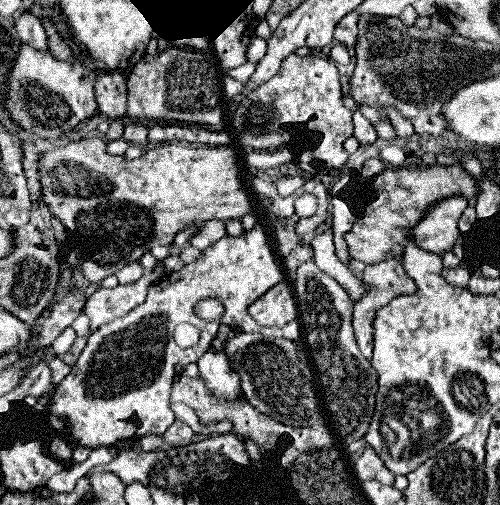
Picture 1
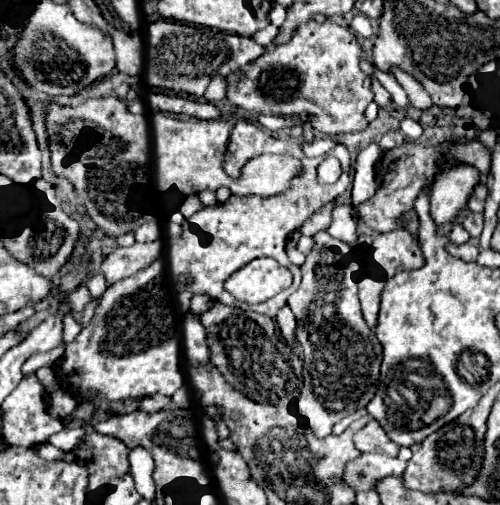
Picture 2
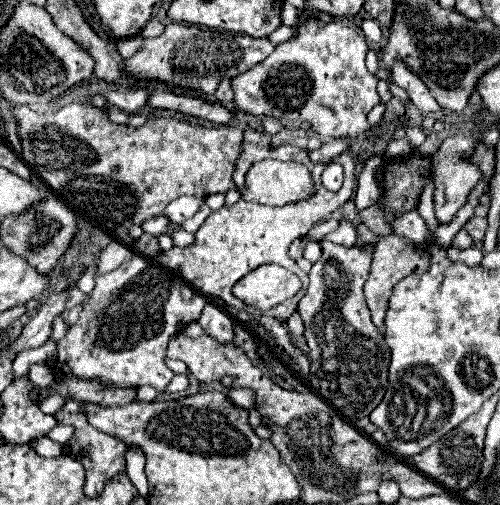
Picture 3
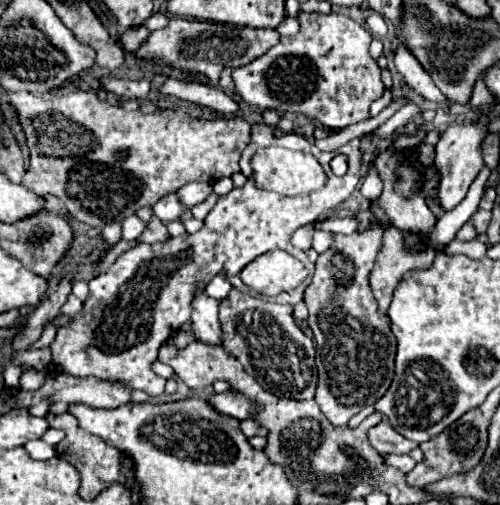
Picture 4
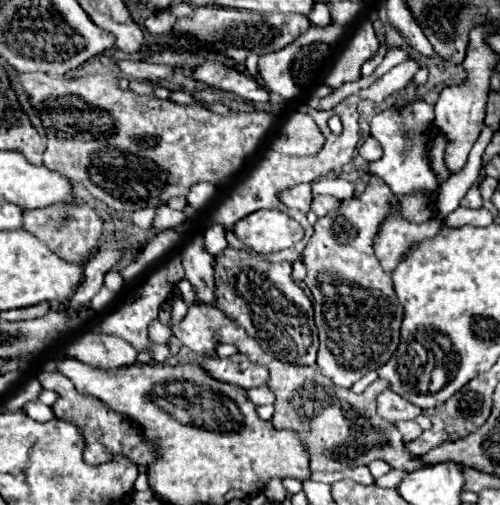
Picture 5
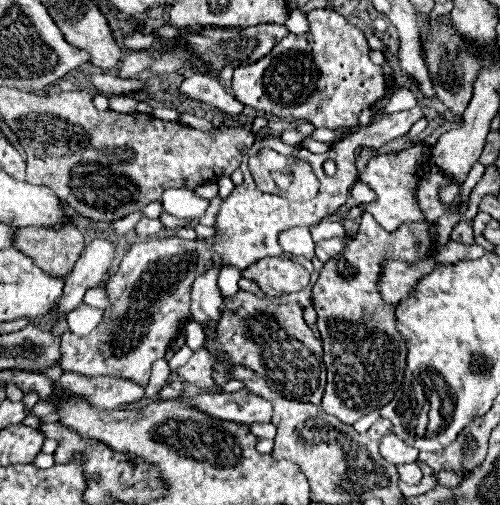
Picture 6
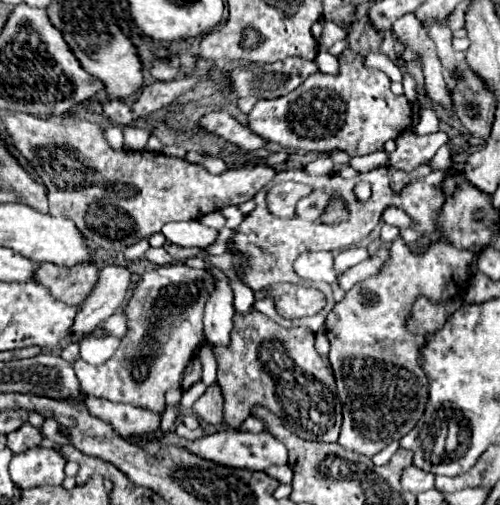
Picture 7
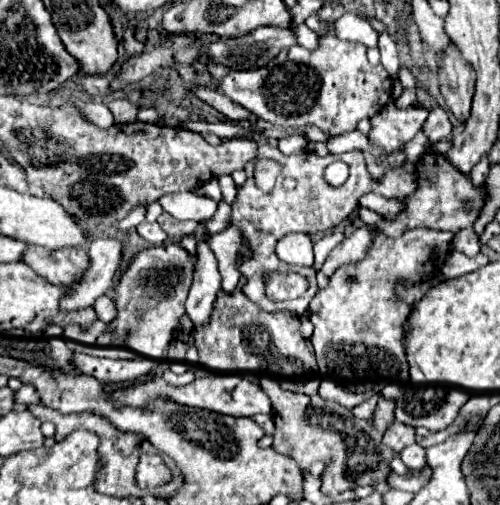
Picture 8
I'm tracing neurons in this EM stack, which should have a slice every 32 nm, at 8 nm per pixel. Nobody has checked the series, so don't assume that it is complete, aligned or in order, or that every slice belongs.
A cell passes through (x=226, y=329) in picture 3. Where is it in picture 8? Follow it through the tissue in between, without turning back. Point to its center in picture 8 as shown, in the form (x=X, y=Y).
(x=202, y=299)

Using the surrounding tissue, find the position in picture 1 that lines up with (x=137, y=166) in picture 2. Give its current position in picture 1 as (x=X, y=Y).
(x=120, y=205)

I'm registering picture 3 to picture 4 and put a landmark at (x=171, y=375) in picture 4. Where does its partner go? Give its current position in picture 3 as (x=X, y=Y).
(x=181, y=369)

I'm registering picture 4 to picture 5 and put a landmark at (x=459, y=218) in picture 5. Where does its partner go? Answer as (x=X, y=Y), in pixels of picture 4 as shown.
(x=454, y=251)

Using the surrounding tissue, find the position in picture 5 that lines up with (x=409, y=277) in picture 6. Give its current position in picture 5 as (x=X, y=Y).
(x=412, y=241)

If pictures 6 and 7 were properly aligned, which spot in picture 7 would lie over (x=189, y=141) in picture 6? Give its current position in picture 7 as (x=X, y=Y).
(x=187, y=178)

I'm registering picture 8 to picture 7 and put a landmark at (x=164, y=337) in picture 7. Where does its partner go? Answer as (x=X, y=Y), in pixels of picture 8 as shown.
(x=146, y=321)

